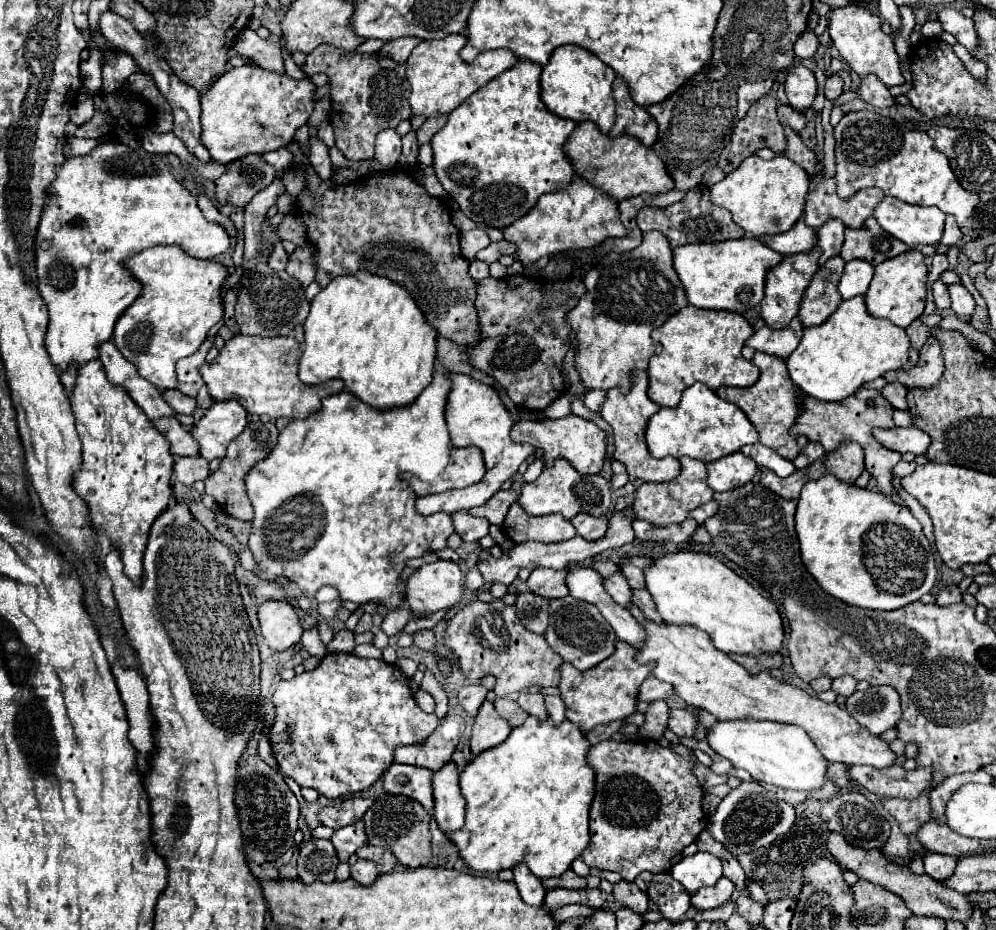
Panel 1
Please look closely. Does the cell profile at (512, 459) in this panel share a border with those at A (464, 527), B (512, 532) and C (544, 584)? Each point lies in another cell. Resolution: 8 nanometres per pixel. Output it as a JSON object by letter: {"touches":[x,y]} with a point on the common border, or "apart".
{"A":{"touches":[461,509]},"B":"apart","C":"apart"}

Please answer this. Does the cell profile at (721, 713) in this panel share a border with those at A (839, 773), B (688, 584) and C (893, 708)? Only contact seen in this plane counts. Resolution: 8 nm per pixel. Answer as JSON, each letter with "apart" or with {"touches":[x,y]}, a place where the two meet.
{"A":{"touches":[840,762]},"B":{"touches":[704,632]},"C":{"touches":[860,723]}}

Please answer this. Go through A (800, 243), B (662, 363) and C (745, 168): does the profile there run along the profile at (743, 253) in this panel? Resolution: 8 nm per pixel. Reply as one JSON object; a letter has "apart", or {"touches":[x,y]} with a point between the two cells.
{"A":{"touches":[770,247]},"B":{"touches":[715,309]},"C":{"touches":[751,234]}}

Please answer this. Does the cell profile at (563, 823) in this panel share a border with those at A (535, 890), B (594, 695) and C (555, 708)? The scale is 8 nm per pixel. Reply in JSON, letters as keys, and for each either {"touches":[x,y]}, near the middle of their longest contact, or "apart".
{"A":{"touches":[528,868]},"B":{"touches":[576,724]},"C":{"touches":[554,721]}}

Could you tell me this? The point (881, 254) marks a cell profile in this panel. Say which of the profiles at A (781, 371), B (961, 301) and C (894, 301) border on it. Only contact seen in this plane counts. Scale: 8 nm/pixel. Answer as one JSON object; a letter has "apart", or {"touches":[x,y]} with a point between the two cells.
{"A":"apart","B":"apart","C":{"touches":[892,257]}}

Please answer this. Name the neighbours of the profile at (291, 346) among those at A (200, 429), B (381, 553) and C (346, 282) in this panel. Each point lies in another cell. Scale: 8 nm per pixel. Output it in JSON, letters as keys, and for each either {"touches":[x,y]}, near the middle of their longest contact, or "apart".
{"A":{"touches":[237,401]},"B":{"touches":[320,406]},"C":{"touches":[316,383]}}

